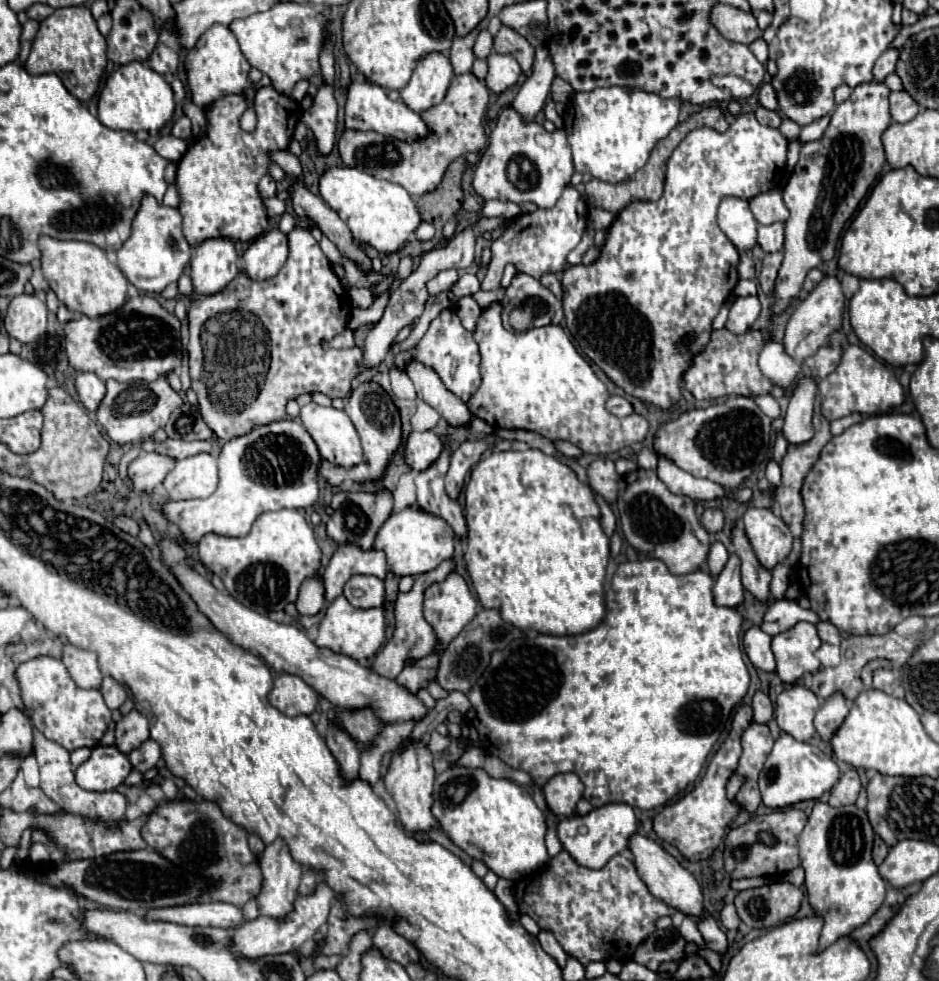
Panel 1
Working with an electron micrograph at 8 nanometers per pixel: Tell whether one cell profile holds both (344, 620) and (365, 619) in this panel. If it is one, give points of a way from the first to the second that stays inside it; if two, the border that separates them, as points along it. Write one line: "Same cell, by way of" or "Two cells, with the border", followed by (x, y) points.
Same cell, by way of (357, 625)

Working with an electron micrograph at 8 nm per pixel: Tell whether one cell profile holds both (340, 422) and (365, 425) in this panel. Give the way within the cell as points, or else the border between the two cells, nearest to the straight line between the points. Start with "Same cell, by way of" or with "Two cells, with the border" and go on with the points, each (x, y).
Two cells, with the border (321, 459), (325, 459), (331, 464), (343, 467), (344, 469), (351, 469), (364, 460), (364, 452), (358, 432), (352, 420), (343, 409)

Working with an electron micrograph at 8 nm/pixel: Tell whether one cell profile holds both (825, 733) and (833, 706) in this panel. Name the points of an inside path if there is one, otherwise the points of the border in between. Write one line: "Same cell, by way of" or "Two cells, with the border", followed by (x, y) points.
Same cell, by way of (819, 726)

